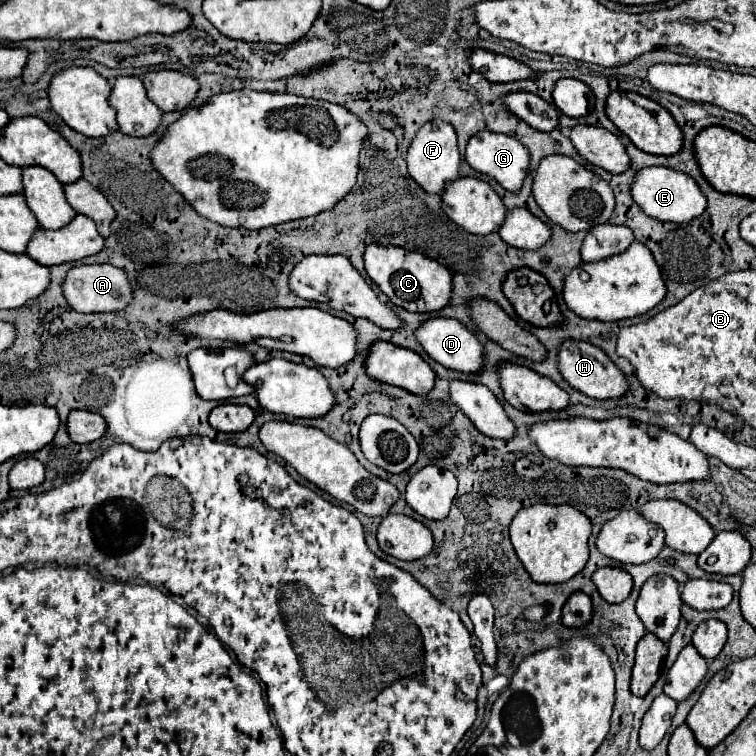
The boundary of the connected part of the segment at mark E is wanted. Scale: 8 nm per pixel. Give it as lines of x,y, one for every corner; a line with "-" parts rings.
644,167
644,169
640,169
632,179
630,195
632,195
634,203
646,215
650,215
652,219
658,219
658,221
684,223
684,221
690,221
690,219
702,215
706,209
706,197
700,191
700,187
696,185
696,181
692,177
688,177
686,173
674,171
670,167

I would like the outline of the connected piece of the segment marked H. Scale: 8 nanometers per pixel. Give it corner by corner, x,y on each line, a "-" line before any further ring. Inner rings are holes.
564,341
558,347
556,357
558,357
558,371
564,377
564,381
568,381
574,389
582,391
588,397
612,399
612,397
620,397
628,391
628,381
624,379
622,371
608,359
608,355
604,351
600,351
598,347
594,347
590,343

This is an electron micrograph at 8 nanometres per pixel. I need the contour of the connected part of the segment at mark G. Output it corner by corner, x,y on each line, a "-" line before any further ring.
480,131
474,137
470,137
466,145
466,163
478,173
496,179
506,191
518,191
524,181
524,169
528,167
528,151
514,137
492,131

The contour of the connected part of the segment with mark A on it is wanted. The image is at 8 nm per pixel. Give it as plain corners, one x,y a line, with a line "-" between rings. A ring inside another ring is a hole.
78,265
72,267
62,283
62,295
68,305
78,313
102,313
102,311
120,311
130,303
132,289
126,279
126,273
114,265

